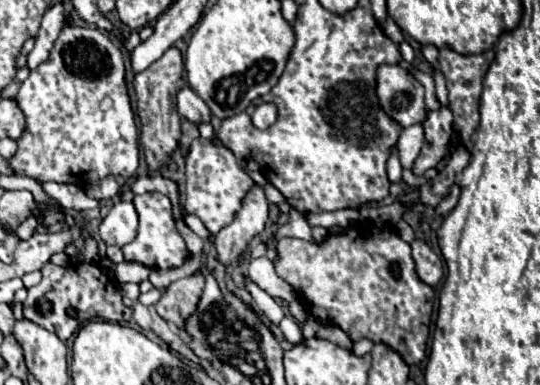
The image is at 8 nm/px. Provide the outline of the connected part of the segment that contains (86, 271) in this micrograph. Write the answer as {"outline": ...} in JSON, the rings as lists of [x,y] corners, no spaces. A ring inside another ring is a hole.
{"outline":[[[71,262],[67,266],[47,264],[43,270],[43,280],[27,290],[27,300],[23,304],[23,314],[27,320],[55,332],[61,340],[75,334],[81,324],[91,318],[103,318],[107,322],[129,322],[133,312],[121,300],[117,280],[103,272],[97,264]]]}

